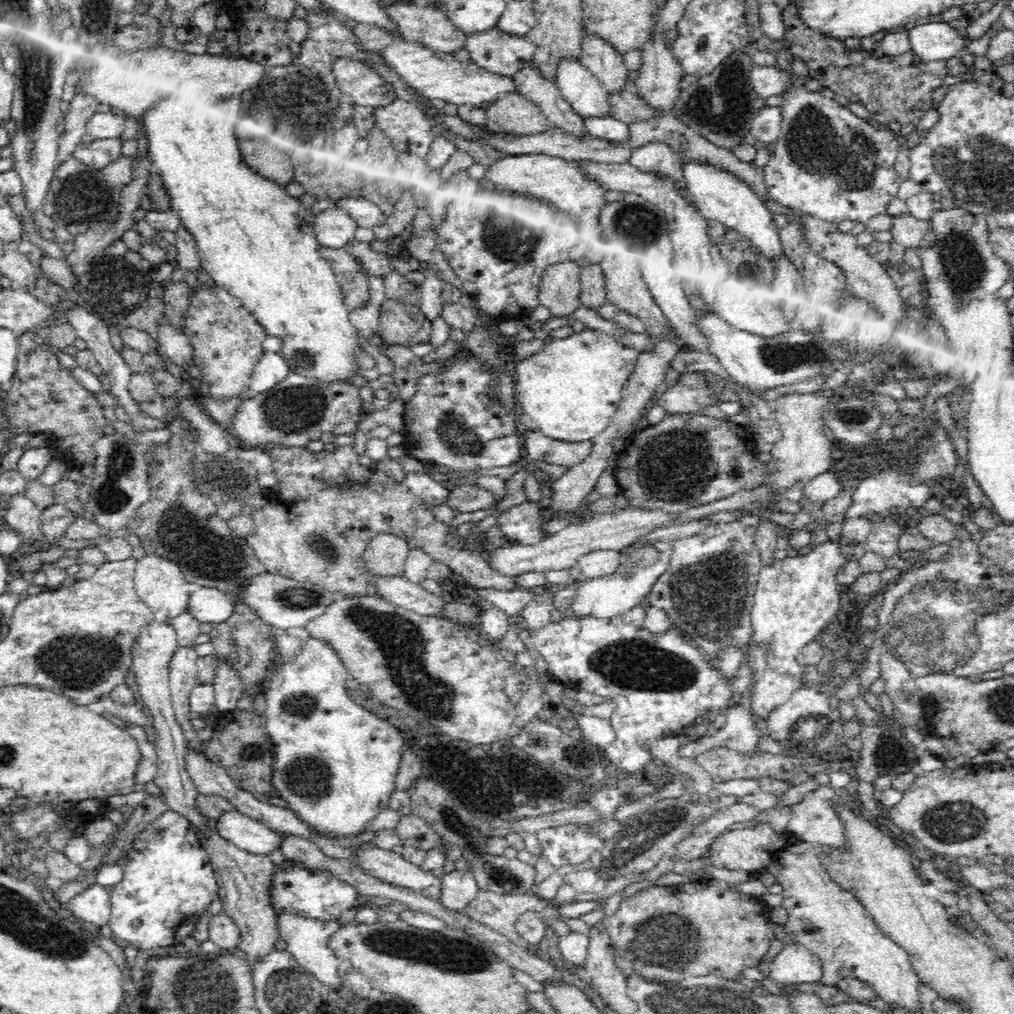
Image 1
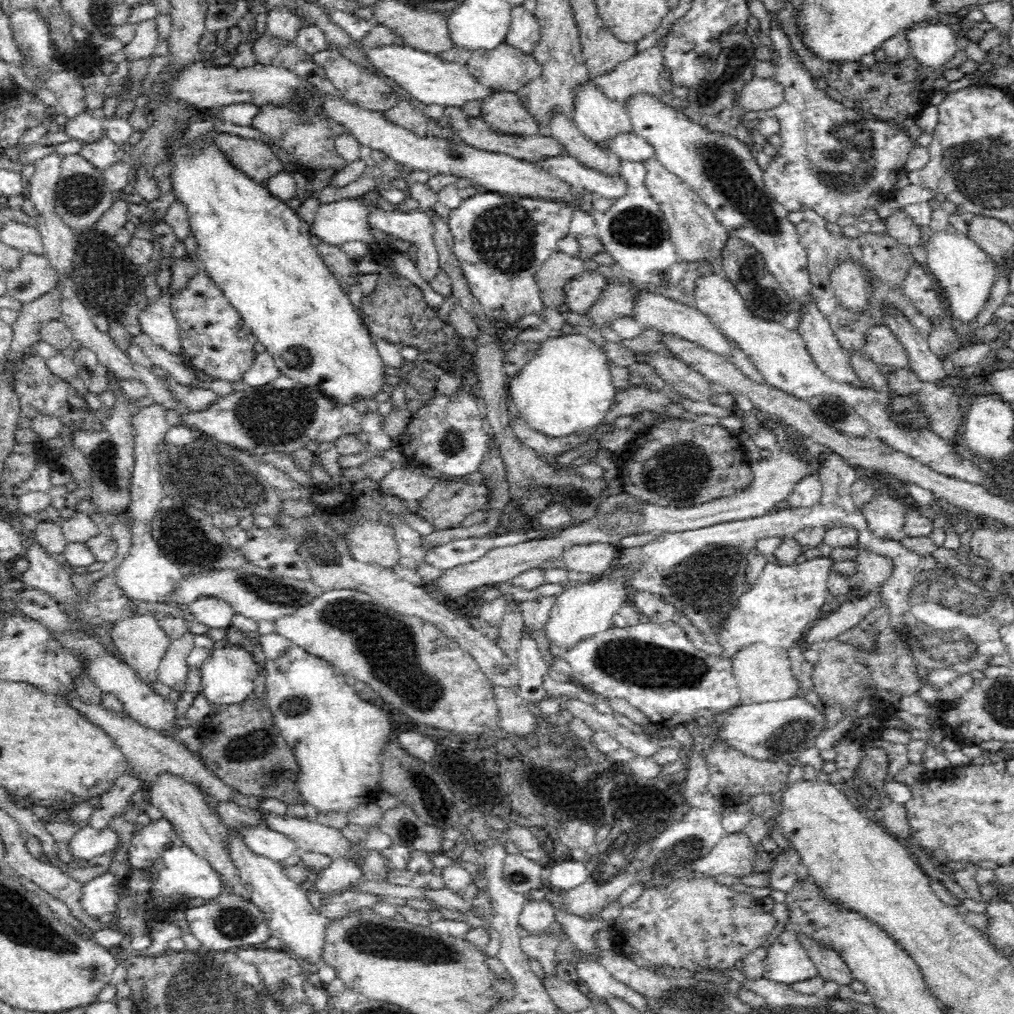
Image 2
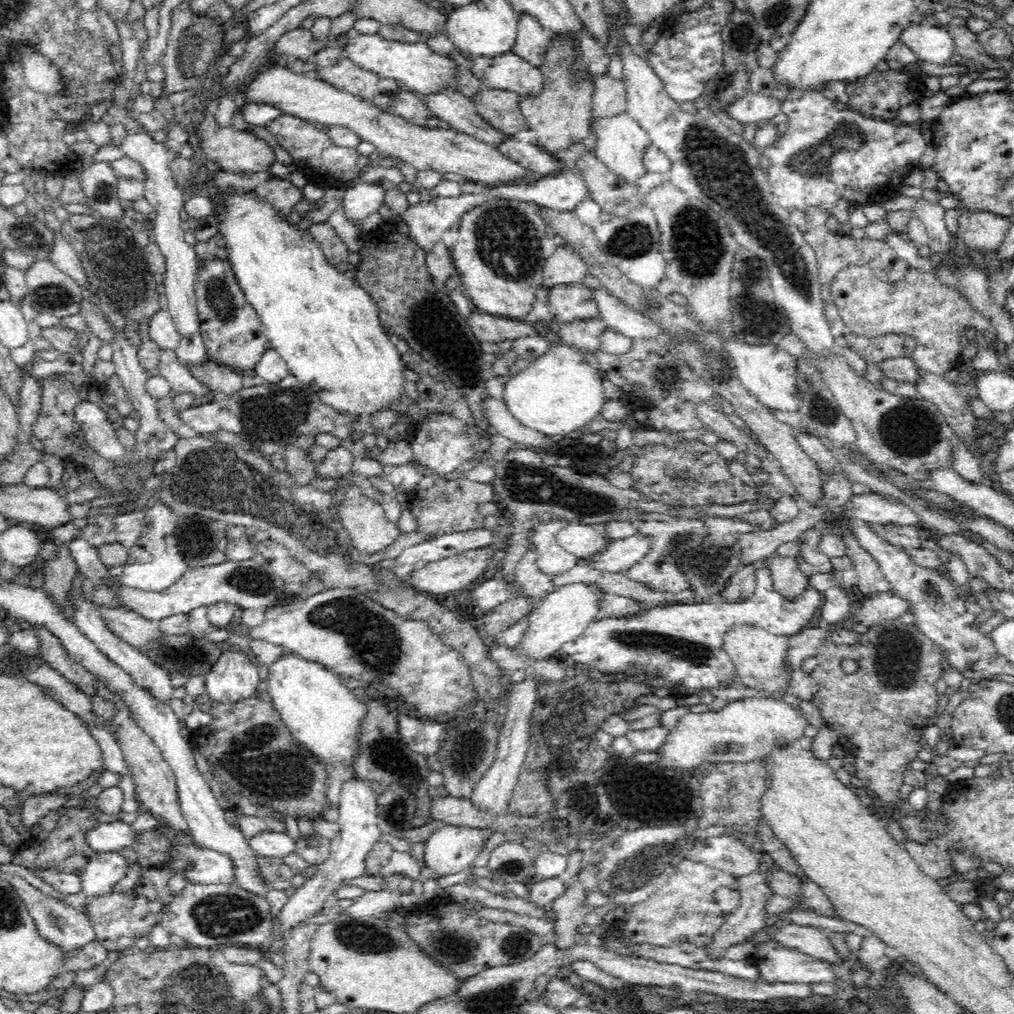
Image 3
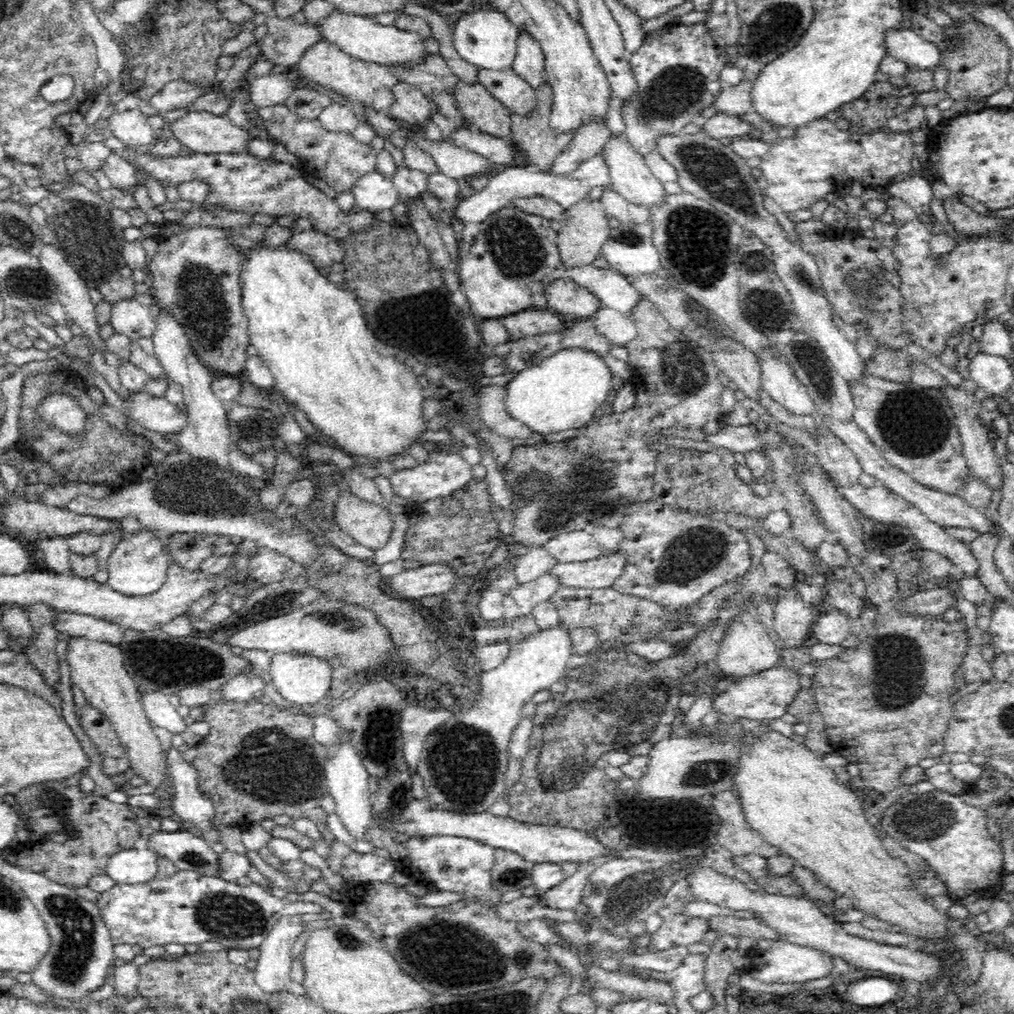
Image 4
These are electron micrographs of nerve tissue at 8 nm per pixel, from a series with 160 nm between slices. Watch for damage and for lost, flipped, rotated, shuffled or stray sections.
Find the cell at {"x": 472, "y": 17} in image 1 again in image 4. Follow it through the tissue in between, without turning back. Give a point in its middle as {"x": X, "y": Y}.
{"x": 488, "y": 41}

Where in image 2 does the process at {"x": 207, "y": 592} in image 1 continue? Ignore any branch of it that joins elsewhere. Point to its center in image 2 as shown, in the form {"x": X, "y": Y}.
{"x": 212, "y": 612}

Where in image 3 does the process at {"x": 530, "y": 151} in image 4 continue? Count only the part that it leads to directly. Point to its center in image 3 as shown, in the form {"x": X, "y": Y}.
{"x": 562, "y": 112}

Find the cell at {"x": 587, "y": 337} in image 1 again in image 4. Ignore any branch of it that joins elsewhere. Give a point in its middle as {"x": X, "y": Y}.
{"x": 563, "y": 393}

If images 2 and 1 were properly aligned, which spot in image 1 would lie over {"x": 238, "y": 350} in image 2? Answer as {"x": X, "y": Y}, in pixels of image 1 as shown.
{"x": 242, "y": 352}

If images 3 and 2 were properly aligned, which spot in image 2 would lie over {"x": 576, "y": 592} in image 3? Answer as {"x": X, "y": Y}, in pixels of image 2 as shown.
{"x": 575, "y": 611}

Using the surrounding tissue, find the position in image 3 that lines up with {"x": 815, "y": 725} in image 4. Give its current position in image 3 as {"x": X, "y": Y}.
{"x": 816, "y": 714}

